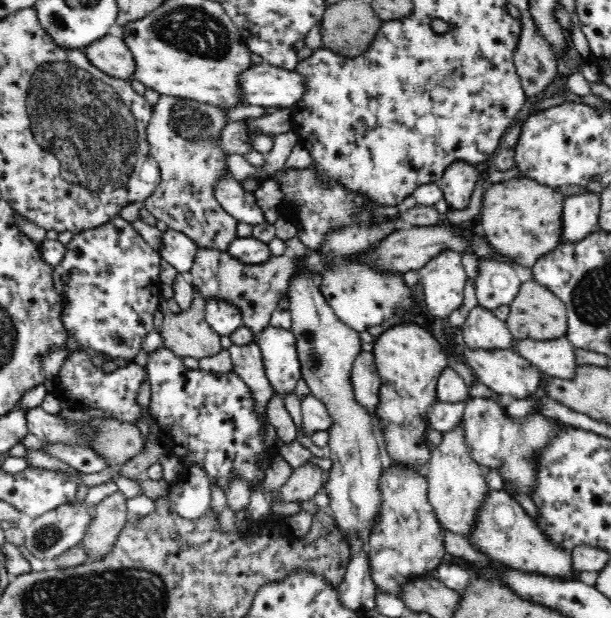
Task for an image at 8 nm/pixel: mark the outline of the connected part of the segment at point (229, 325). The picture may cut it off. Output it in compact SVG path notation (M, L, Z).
M206 300L204 316L220 336L230 335L243 325L240 309L223 300Z

